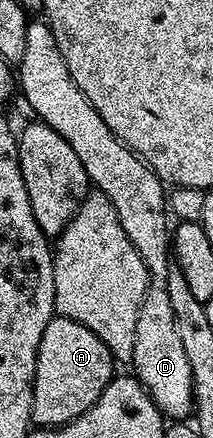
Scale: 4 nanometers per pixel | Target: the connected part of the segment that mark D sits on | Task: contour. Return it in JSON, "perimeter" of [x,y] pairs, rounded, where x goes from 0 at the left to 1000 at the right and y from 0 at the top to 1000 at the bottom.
{"perimeter":[[[178,48],[131,50],[127,57],[127,100],[117,103],[117,130],[99,130],[99,139],[80,146],[80,189],[108,199],[108,226],[146,242],[146,253],[178,279],[230,285],[230,295],[249,295],[249,304],[286,304],[286,313],[305,313],[305,322],[324,322],[324,340],[343,340],[343,349],[362,349],[366,363],[380,368],[380,379],[399,384],[423,425],[460,432],[493,450],[512,450],[512,459],[531,468],[531,477],[549,477],[549,505],[568,505],[568,523],[587,523],[587,541],[606,541],[606,550],[624,550],[624,568],[643,568],[643,578],[662,578],[662,596],[681,596],[681,614],[690,616],[690,658],[681,660],[681,678],[662,687],[662,705],[643,715],[643,772],[624,776],[624,815],[615,817],[610,836],[634,838],[624,845],[629,863],[653,868],[653,874],[700,897],[700,906],[737,925],[737,934],[789,959],[859,961],[901,945],[915,925],[915,900],[906,897],[906,870],[897,868],[897,845],[887,842],[887,815],[869,808],[869,788],[850,781],[850,767],[831,760],[831,731],[812,726],[812,703],[793,689],[793,660],[775,651],[775,642],[793,642],[793,614],[812,607],[812,584],[803,578],[803,532],[808,521],[784,518],[784,500],[793,502],[793,445],[775,434],[775,420],[761,409],[728,402],[728,393],[671,370],[653,356],[629,354],[563,317],[540,313],[540,306],[512,295],[512,285],[493,285],[493,276],[474,276],[474,258],[455,258],[455,249],[437,249],[437,240],[418,240],[418,231],[399,221],[399,212],[380,212],[380,203],[362,203],[362,194],[343,185],[343,176],[324,176],[324,148],[305,148],[305,130],[286,130],[286,112],[268,112],[268,94],[249,94],[249,75],[216,50]]]}

